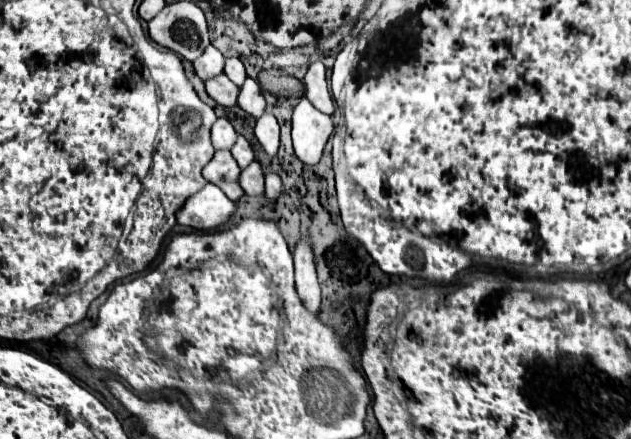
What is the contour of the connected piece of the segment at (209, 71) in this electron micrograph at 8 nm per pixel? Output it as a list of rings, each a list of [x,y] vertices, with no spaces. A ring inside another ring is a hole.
[[[210,43],[206,47],[206,53],[202,53],[202,57],[198,57],[198,61],[194,61],[194,71],[202,81],[206,77],[214,77],[214,75],[222,73],[224,71],[224,55]]]

